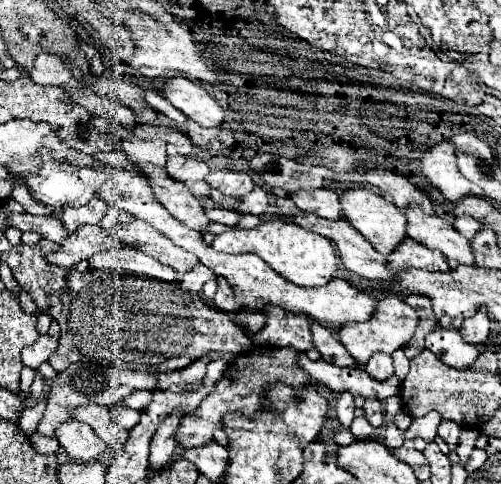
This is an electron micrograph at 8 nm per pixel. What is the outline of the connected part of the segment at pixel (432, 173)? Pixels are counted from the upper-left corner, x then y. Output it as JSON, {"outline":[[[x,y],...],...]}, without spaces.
{"outline":[[[439,142],[421,156],[419,174],[429,182],[431,188],[439,190],[451,202],[469,194],[481,196],[481,188],[473,186],[457,170],[453,146],[449,146],[449,142]]]}

